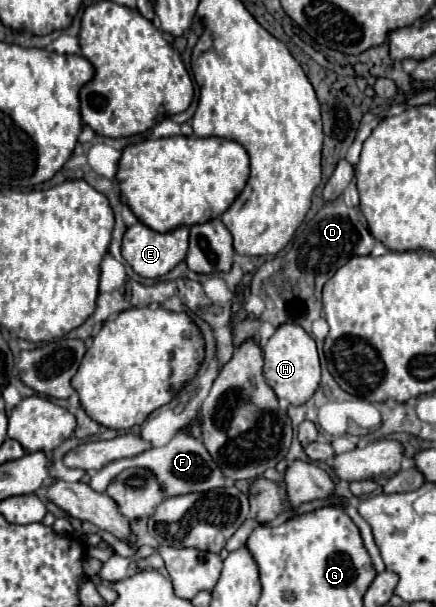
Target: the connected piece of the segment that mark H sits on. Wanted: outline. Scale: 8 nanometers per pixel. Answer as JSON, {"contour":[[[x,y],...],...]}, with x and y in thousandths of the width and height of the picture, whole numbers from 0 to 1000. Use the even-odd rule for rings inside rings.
{"contour":[[[672,532],[640,535],[626,555],[603,572],[603,585],[608,585],[608,601],[603,601],[608,628],[640,657],[658,657],[667,667],[690,667],[718,654],[736,624],[736,605],[722,562],[713,552],[700,549],[690,535]]]}

